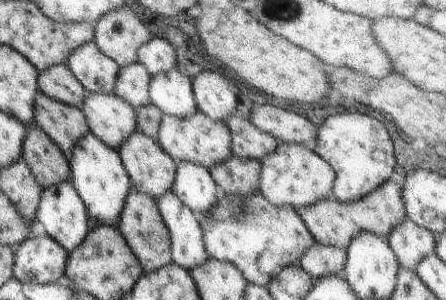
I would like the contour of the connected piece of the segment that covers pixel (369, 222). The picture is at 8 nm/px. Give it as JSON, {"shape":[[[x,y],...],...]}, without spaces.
{"shape":[[[393,177],[385,180],[385,182],[383,182],[381,186],[377,186],[371,194],[367,194],[363,198],[359,198],[359,200],[355,200],[354,202],[340,202],[333,196],[329,196],[311,206],[307,206],[307,208],[303,208],[303,210],[299,210],[298,215],[309,229],[309,232],[313,235],[315,241],[321,244],[345,248],[348,246],[351,238],[360,232],[373,232],[373,234],[377,234],[377,236],[388,237],[389,232],[391,232],[397,224],[401,224],[403,218],[406,218],[403,198],[401,198],[401,184],[394,180]]]}

